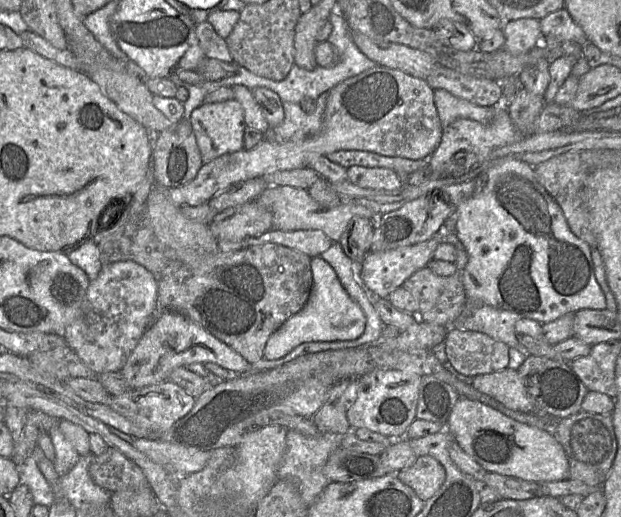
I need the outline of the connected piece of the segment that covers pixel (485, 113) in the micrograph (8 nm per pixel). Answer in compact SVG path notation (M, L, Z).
M434 90L434 103L443 128L461 118L488 124L499 105L497 102L493 107L482 107L445 90Z

